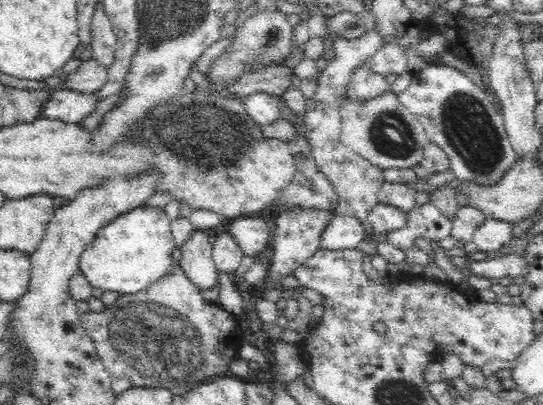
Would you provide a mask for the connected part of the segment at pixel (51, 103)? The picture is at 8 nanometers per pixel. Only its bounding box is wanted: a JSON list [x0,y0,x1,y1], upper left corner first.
[38,89,98,124]

